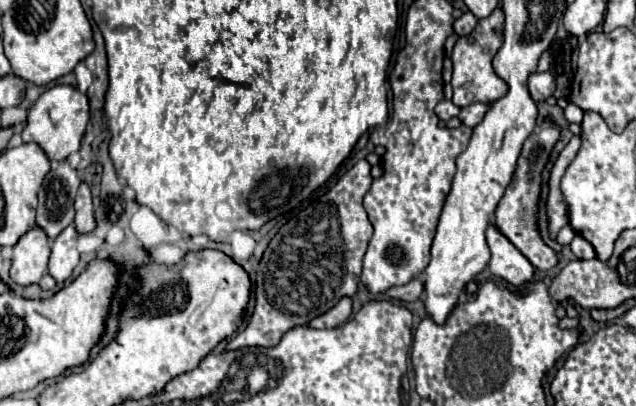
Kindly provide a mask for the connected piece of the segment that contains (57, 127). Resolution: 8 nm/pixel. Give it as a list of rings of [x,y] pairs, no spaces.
[[[53,86],[45,90],[29,108],[27,124],[21,132],[23,142],[35,142],[43,148],[49,160],[65,160],[71,152],[79,150],[81,136],[85,134],[89,122],[89,98],[81,94],[75,86]]]

